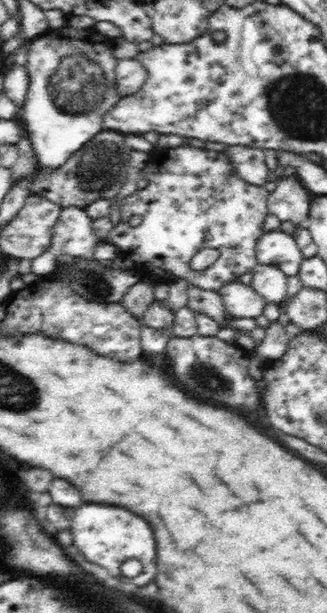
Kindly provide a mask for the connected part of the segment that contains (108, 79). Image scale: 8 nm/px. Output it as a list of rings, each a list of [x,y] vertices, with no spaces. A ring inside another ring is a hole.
[[[65,26],[63,28],[57,28],[57,30],[50,29],[47,33],[40,36],[37,39],[33,39],[27,43],[29,48],[28,60],[25,65],[27,69],[27,75],[29,75],[29,86],[27,86],[27,98],[21,106],[22,119],[25,121],[25,134],[29,137],[31,141],[35,156],[37,167],[48,168],[48,170],[55,170],[55,168],[60,168],[63,166],[77,150],[81,148],[87,141],[91,140],[95,134],[99,134],[101,130],[105,130],[102,123],[105,122],[105,114],[109,114],[109,110],[113,108],[119,102],[122,97],[118,94],[116,85],[114,82],[115,78],[115,67],[119,60],[115,58],[113,54],[115,39],[109,39],[103,34],[95,30],[95,28],[85,28],[81,30],[73,29],[73,27]]]

